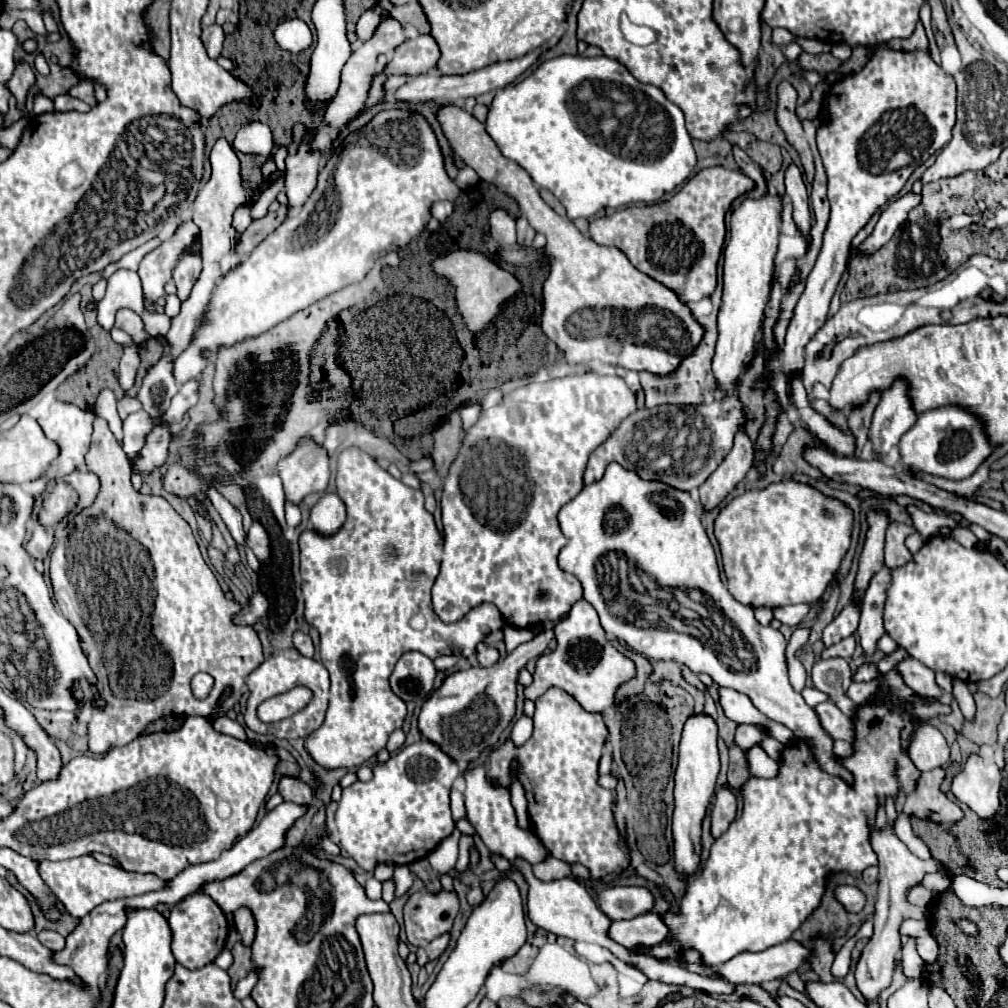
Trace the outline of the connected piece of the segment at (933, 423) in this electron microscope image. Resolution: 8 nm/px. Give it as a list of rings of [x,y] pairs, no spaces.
[[[957,405],[925,411],[899,441],[899,455],[905,469],[947,479],[967,479],[991,455],[991,451],[993,447],[985,437],[981,421]]]

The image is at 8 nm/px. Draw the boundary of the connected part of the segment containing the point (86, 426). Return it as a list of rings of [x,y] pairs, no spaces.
[[[55,401],[47,413],[39,417],[45,435],[61,445],[61,455],[57,459],[59,477],[85,467],[83,457],[89,451],[93,419],[95,415],[89,409],[79,409],[65,401]]]

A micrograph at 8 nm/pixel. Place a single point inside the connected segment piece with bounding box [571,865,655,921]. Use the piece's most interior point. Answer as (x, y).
(618, 902)

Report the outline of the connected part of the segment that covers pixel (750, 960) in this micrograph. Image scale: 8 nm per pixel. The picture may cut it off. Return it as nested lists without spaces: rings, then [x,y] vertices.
[[[789,939],[761,953],[739,953],[737,957],[733,957],[733,961],[727,961],[725,965],[713,969],[713,973],[735,985],[737,983],[761,985],[763,981],[783,979],[791,971],[797,971],[805,963],[807,955],[809,949]]]

